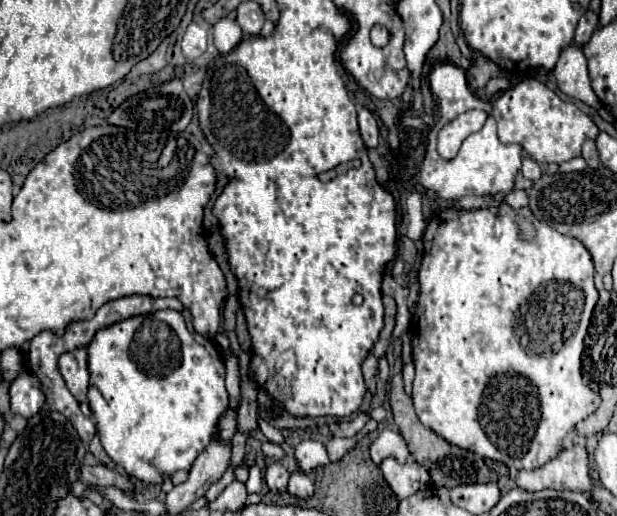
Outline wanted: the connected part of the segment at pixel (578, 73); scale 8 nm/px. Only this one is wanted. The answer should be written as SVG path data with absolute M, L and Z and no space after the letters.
M572 44L566 50L562 50L560 60L558 60L552 74L558 82L560 92L564 92L566 96L572 96L576 100L586 102L592 108L600 108L600 100L590 86L588 64L582 54L582 48Z

